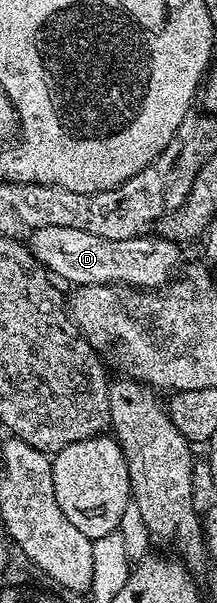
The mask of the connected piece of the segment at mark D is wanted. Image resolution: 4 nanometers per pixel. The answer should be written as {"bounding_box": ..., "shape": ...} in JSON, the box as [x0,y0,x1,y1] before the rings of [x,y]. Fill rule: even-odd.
{"bounding_box":[26,226,181,292],"shape":[[[57,226],[33,230],[26,245],[49,275],[55,276],[61,283],[72,282],[73,287],[119,284],[143,288],[148,292],[159,291],[173,281],[172,273],[175,272],[176,265],[180,262],[181,250],[181,247],[171,238],[141,236],[130,240],[106,240],[102,236],[94,236],[90,232],[82,232],[78,228],[58,228]]]}

